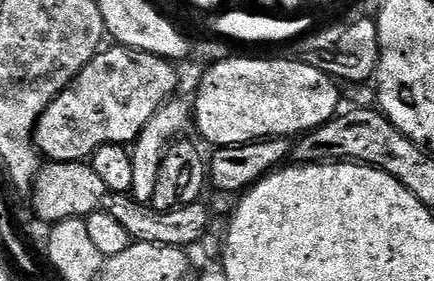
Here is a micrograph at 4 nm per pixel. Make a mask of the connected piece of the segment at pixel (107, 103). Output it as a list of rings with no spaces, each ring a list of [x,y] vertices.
[[[123,46],[105,47],[74,78],[72,85],[50,102],[50,106],[36,121],[34,143],[41,155],[49,161],[87,161],[102,146],[107,144],[131,145],[142,134],[142,130],[154,118],[156,111],[167,100],[173,99],[176,88],[177,65],[161,56],[139,52]]]

